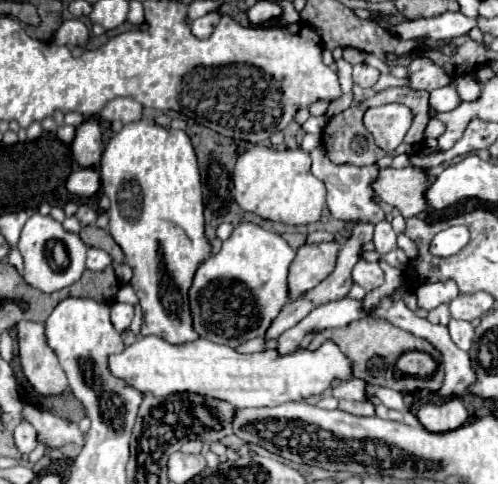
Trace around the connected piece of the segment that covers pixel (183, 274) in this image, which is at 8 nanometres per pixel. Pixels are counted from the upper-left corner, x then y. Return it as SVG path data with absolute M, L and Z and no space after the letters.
M152 120L130 122L120 132L116 132L106 144L100 162L100 176L102 176L102 192L110 200L108 210L110 234L116 240L116 244L124 250L126 264L134 272L130 286L138 294L144 312L142 336L154 334L174 344L192 342L194 338L198 338L198 334L194 334L192 328L186 290L190 288L198 262L210 256L210 244L204 234L202 184L190 136L184 130L164 128Z

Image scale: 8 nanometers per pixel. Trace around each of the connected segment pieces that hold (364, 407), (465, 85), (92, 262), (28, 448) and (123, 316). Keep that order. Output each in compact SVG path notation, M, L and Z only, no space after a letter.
M340 400L340 410L350 412L354 416L372 416L372 404L370 402L350 402L350 400Z
M460 76L460 78L456 78L456 90L458 90L460 98L474 100L474 98L480 98L482 86L476 80L472 80L470 76Z
M100 248L88 250L88 260L86 260L88 270L104 270L110 264L112 264L112 258L104 250L100 250Z
M20 422L14 428L14 440L16 440L16 448L22 454L30 454L36 448L36 430L28 422Z
M112 304L112 324L118 332L128 330L132 318L134 318L134 306L130 306L130 304Z

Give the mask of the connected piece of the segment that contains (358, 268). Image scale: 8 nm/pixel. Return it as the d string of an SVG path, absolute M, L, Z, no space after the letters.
M360 260L352 270L352 282L360 284L366 292L378 288L384 282L384 272L380 270L378 262L364 262Z

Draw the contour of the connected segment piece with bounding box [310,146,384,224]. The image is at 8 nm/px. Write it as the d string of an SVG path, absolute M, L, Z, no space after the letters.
M322 146L314 148L310 154L312 154L312 174L326 184L328 190L326 206L334 218L350 220L350 222L370 222L370 224L378 224L380 220L384 220L384 210L378 202L374 202L376 192L372 190L372 182L378 178L376 164L366 168L358 168L350 164L340 164L340 166L332 164Z

